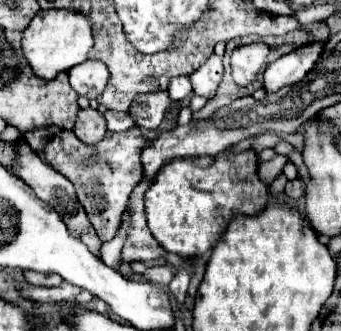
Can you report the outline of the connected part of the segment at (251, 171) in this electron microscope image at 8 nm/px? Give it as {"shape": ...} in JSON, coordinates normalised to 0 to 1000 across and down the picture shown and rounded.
{"shape":[[[716,453],[698,465],[651,459],[639,471],[557,471],[557,483],[504,483],[493,489],[463,538],[434,568],[428,604],[428,659],[446,713],[493,761],[510,761],[534,779],[592,773],[645,725],[663,695],[663,677],[698,647],[751,647],[786,616],[786,562],[757,538],[757,483],[751,459]]]}

